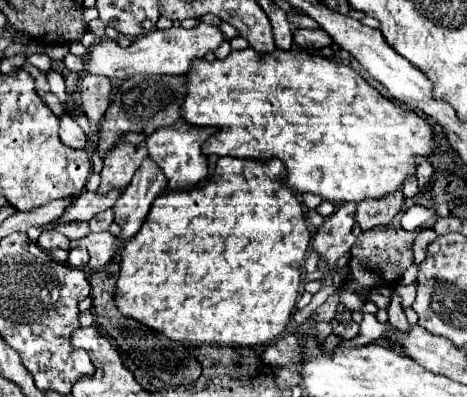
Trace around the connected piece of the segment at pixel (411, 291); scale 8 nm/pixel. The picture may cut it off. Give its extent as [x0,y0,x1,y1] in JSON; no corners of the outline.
[397,284,417,308]

